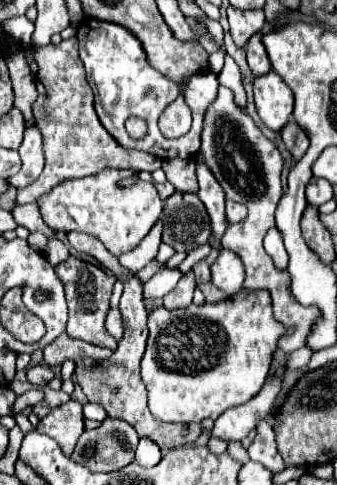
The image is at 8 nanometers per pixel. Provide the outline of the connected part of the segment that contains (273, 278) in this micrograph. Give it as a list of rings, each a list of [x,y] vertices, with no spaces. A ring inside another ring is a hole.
[[[225,86],[217,88],[217,98],[209,104],[203,120],[201,132],[201,148],[195,154],[195,162],[205,162],[207,168],[213,172],[217,182],[223,186],[225,198],[233,202],[241,202],[247,206],[247,218],[239,224],[231,224],[221,238],[221,248],[235,252],[241,262],[245,264],[245,282],[243,292],[253,290],[267,290],[273,300],[273,314],[275,318],[293,328],[291,334],[285,334],[279,340],[279,350],[289,354],[303,346],[307,338],[307,330],[311,330],[311,322],[319,318],[319,310],[299,306],[291,294],[291,278],[287,272],[275,270],[271,256],[263,248],[263,236],[269,228],[275,226],[275,208],[281,198],[281,168],[283,158],[275,144],[263,136],[263,132],[255,126],[253,118],[235,104],[233,92]]]

